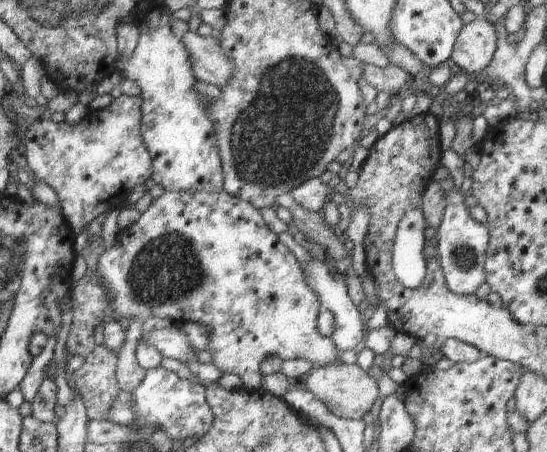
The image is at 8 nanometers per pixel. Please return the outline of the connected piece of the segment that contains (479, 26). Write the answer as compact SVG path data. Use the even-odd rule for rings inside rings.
M476 18L473 22L462 26L449 63L472 78L490 64L497 41L493 23Z

